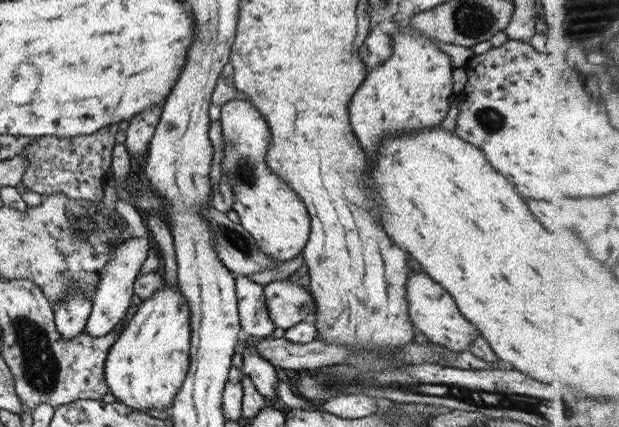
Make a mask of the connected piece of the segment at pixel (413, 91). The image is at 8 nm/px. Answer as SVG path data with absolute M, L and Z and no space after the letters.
M401 22L391 31L391 55L383 65L368 70L362 84L348 103L350 126L367 159L374 160L378 143L391 134L402 134L423 128L439 126L448 112L452 99L452 67L450 58L431 43L431 39L418 34L407 22Z

